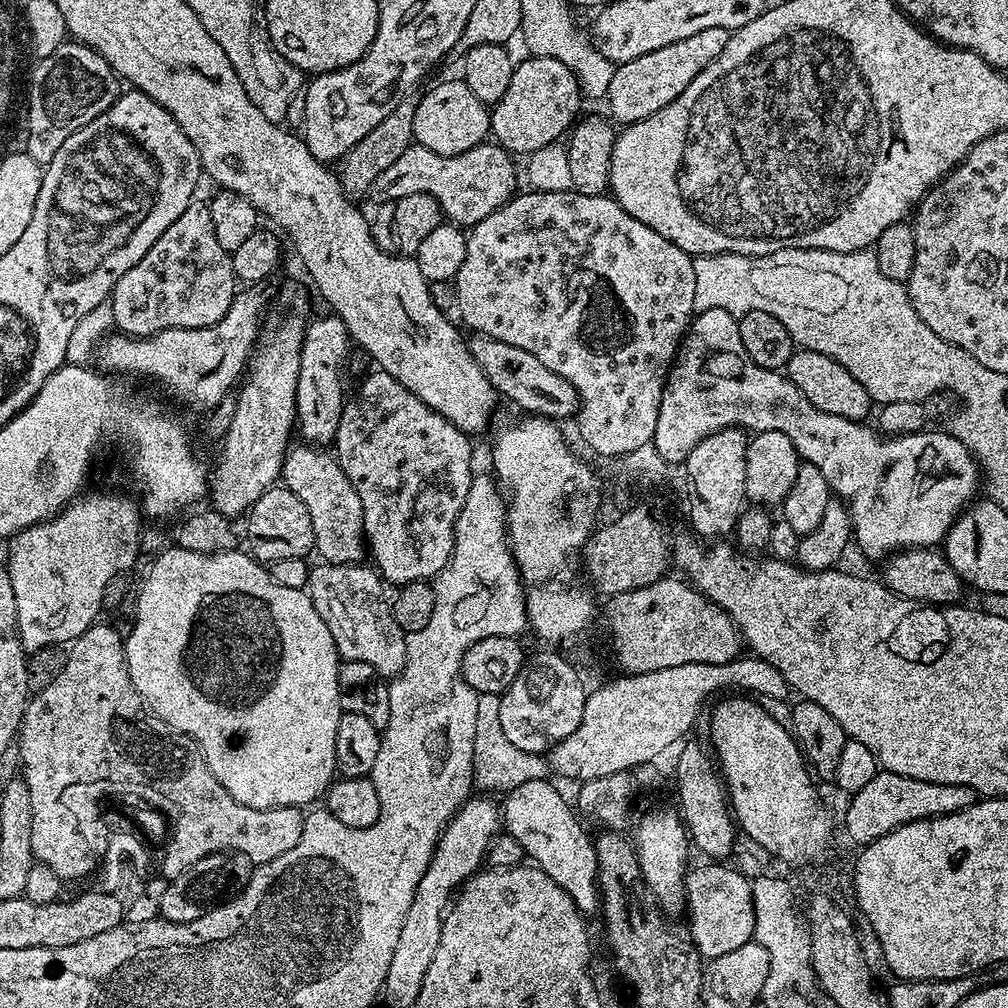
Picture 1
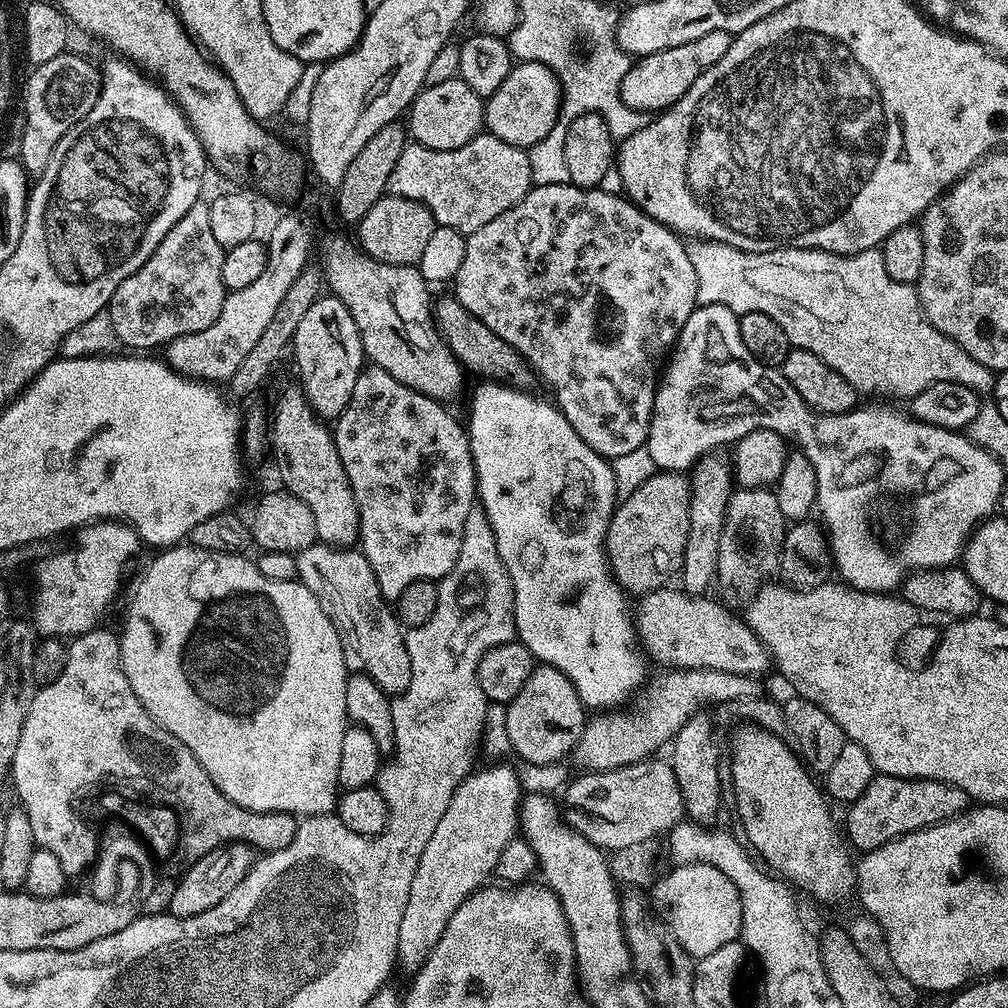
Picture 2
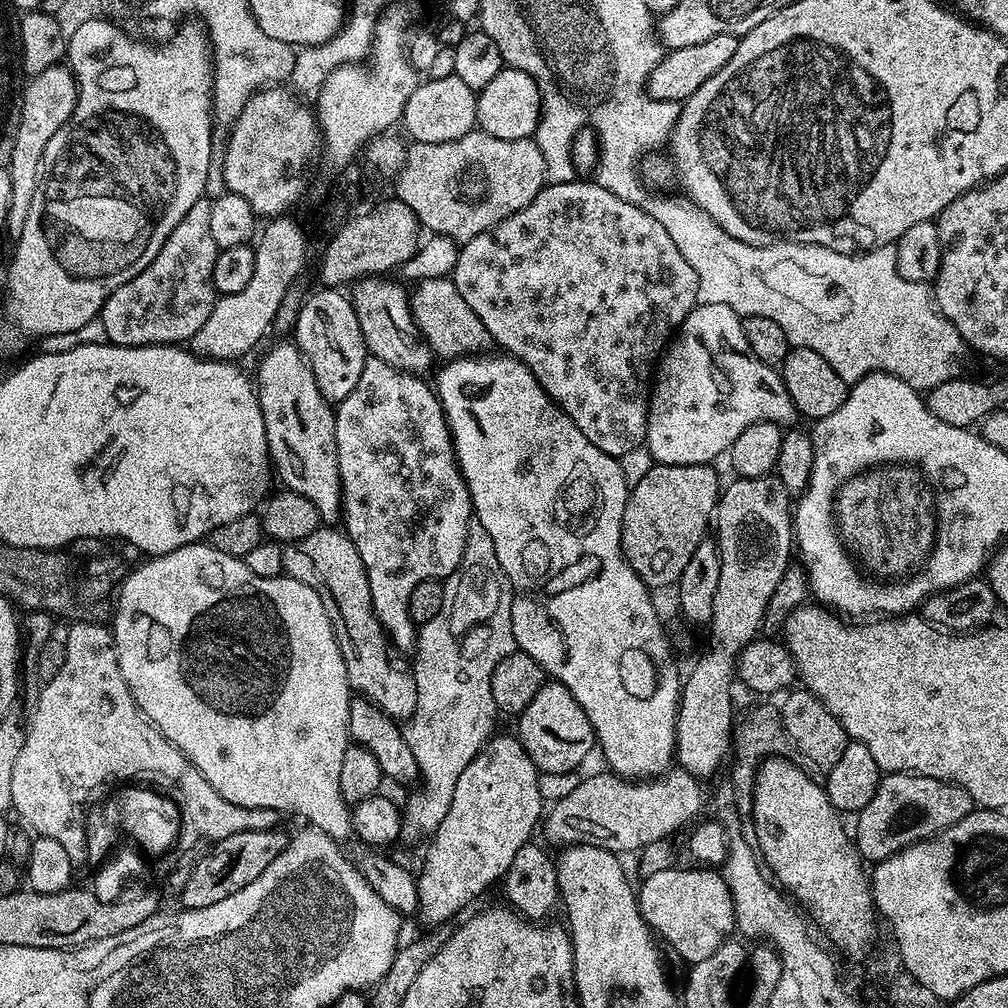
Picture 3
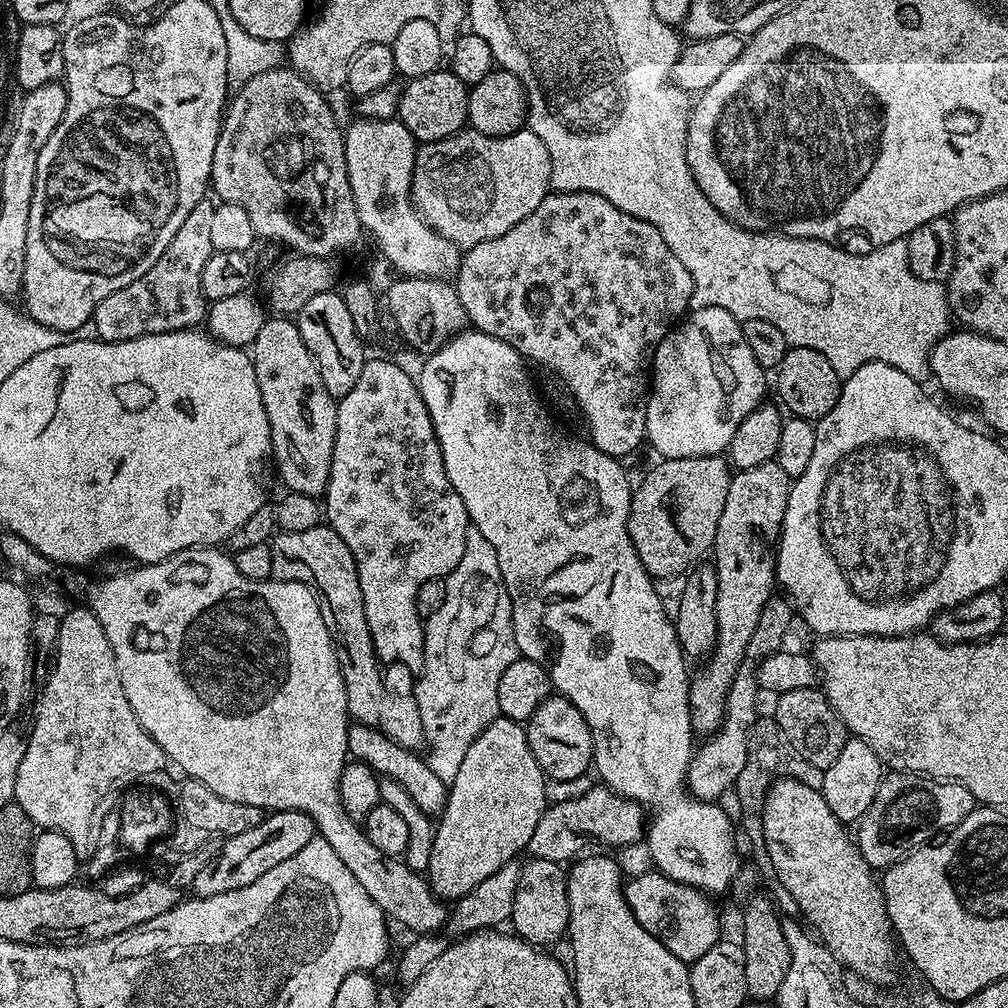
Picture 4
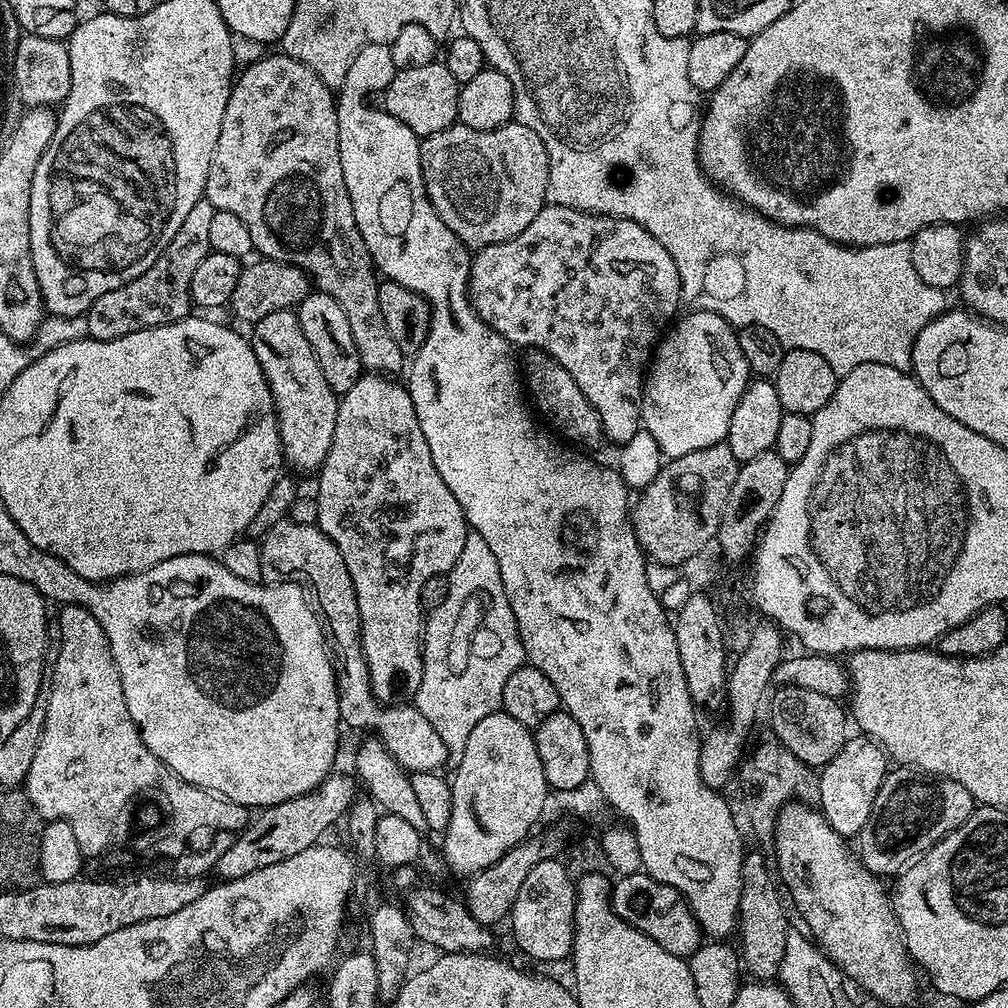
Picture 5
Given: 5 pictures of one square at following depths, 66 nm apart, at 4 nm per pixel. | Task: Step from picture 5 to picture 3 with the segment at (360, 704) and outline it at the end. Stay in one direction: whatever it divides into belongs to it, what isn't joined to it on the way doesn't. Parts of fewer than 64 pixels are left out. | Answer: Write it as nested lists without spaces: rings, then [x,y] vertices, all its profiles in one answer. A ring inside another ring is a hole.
[[[321,526],[306,538],[283,545],[283,550],[284,572],[313,588],[318,598],[322,598],[322,606],[326,606],[326,614],[346,662],[349,689],[381,708],[393,720],[407,721],[416,709],[412,673],[400,672],[399,666],[388,657],[390,641],[374,614],[374,602],[370,602],[366,566],[362,566],[362,558],[358,558],[358,550],[348,533],[336,526]]]

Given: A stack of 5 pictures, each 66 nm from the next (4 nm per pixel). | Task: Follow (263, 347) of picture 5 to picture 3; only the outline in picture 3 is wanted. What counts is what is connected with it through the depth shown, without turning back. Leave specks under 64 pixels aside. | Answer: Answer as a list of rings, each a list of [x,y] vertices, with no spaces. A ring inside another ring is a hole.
[[[289,342],[289,344],[276,344],[264,357],[260,360],[260,365],[256,368],[256,376],[254,372],[254,384],[258,389],[258,395],[260,397],[260,409],[262,410],[262,418],[264,419],[264,425],[266,426],[266,442],[268,443],[268,458],[274,465],[275,475],[278,477],[285,489],[290,492],[297,492],[302,494],[306,498],[310,498],[310,502],[314,502],[314,506],[318,510],[321,521],[325,525],[332,526],[341,519],[342,516],[342,501],[344,495],[340,489],[340,475],[338,474],[338,450],[336,449],[336,414],[333,405],[328,402],[327,398],[319,392],[318,382],[315,381],[314,374],[311,372],[311,367],[305,360],[305,356],[298,349],[295,343]]]

